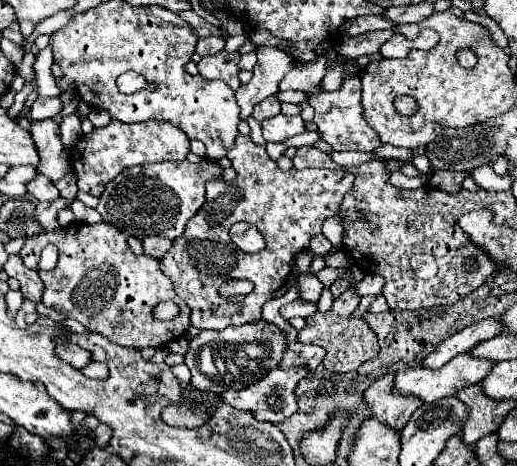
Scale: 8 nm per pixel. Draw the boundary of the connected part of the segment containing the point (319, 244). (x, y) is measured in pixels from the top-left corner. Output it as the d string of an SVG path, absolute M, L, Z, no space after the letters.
M317 234L317 236L311 238L309 250L311 250L313 254L327 254L327 252L331 250L331 246L333 246L333 244L331 244L323 234Z

